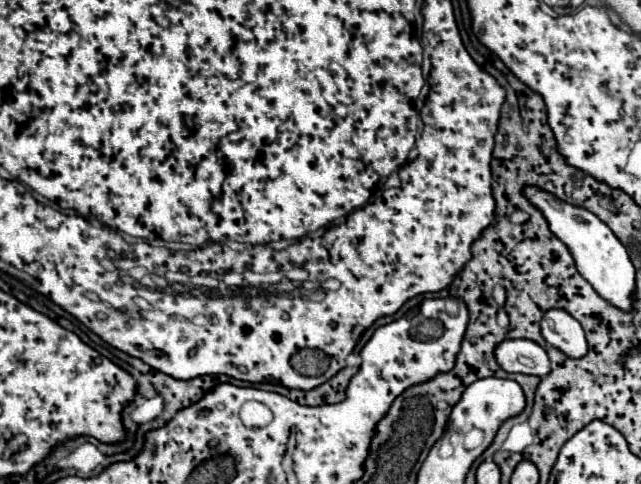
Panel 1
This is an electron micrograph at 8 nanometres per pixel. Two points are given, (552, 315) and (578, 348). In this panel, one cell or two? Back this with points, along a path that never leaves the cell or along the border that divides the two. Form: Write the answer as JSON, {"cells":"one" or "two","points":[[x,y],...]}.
{"cells":"one","points":[[569,332]]}

